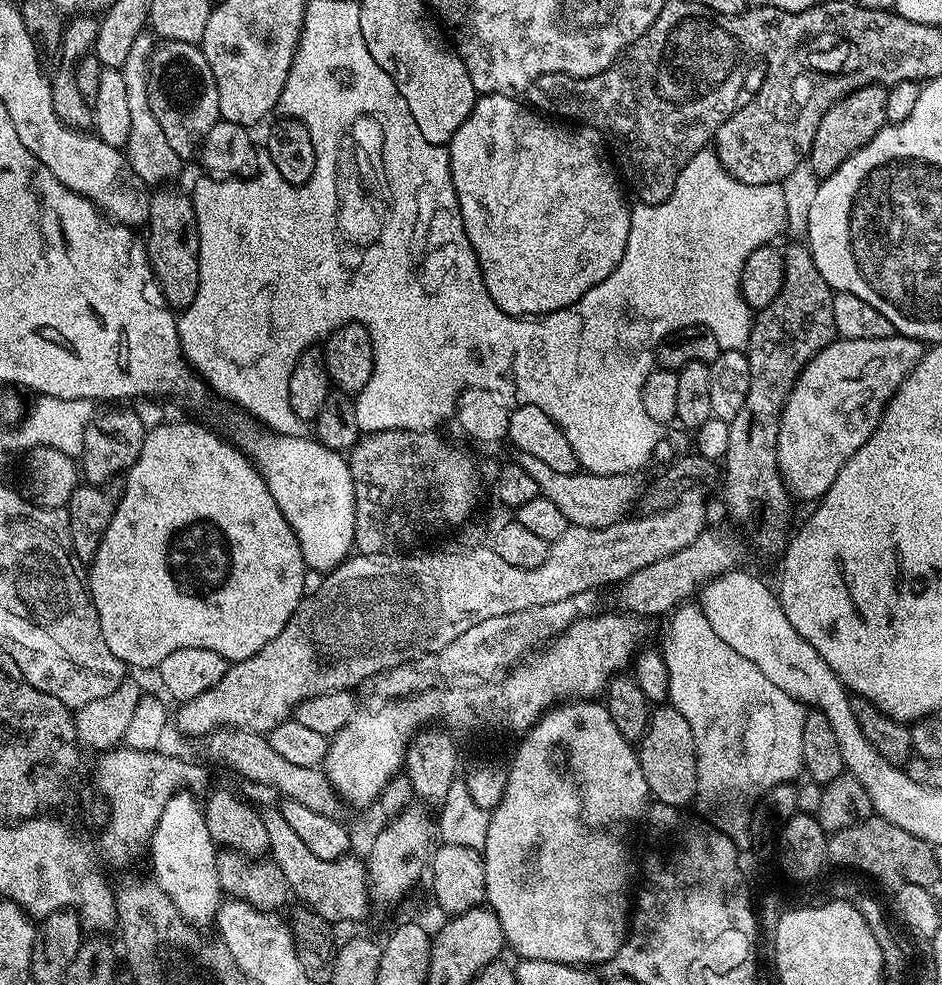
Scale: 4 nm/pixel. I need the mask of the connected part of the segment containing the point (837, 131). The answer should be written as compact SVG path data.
M883 84L862 86L850 94L846 94L826 114L822 114L822 122L818 122L818 134L814 134L812 149L806 161L807 167L812 167L816 178L834 174L846 158L850 158L859 148L866 146L874 134L878 134L886 123L886 94L888 88Z

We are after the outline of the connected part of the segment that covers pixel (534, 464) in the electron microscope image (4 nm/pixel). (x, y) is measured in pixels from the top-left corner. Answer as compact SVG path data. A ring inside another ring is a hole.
M519 453L518 463L522 466L522 470L526 470L526 474L530 474L530 478L534 478L534 482L538 482L538 490L541 497L550 502L554 502L554 506L558 506L558 510L562 510L565 521L571 526L586 526L587 528L605 528L611 524L617 524L618 521L625 519L629 515L631 508L637 507L638 501L645 491L645 481L640 481L639 475L627 472L626 474L610 474L609 476L599 476L593 472L585 472L577 470L570 474L558 474L558 470L546 466L546 462L534 458L534 454Z

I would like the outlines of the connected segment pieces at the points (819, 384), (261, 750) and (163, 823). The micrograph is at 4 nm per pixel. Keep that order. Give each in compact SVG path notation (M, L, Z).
M893 334L886 338L858 338L845 340L837 338L827 344L812 361L800 371L800 377L790 390L784 409L780 415L778 426L778 442L776 454L780 461L780 473L784 476L784 485L797 501L819 501L821 496L830 490L830 486L838 478L842 466L874 434L880 425L884 408L892 400L900 383L914 370L914 366L923 358L926 351L921 341Z
M217 728L215 732L209 732L203 741L204 752L216 764L225 764L232 772L245 776L254 783L273 788L285 800L302 802L314 810L314 814L326 814L333 818L339 817L342 809L342 801L332 789L332 783L323 769L306 766L297 766L277 754L270 746L267 737L259 732L247 732L241 728Z
M185 790L176 792L166 802L162 810L162 818L158 818L158 826L152 835L150 856L152 852L152 872L156 883L166 890L170 902L186 918L197 926L211 925L216 919L216 911L222 903L222 893L218 882L218 866L216 865L217 844L210 838L210 830L206 830L206 818L201 801L193 793Z

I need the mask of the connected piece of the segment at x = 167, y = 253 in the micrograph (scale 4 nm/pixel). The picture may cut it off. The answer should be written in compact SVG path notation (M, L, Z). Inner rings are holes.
M160 186L151 193L148 201L148 219L146 229L146 247L148 250L148 261L152 267L152 275L155 276L163 303L173 310L183 310L194 302L194 294L198 294L198 226L194 218L194 206L191 195L187 191L179 192L176 186Z

